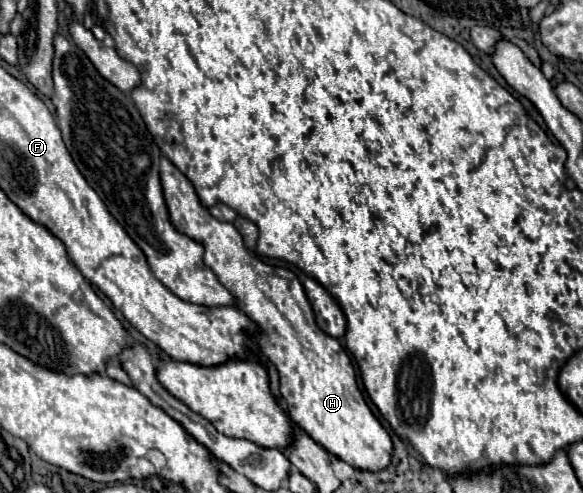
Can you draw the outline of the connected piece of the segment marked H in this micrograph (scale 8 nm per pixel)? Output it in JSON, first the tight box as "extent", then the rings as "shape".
{"extent":[161,159,391,471],"shape":[[[161,159],[161,187],[163,187],[163,197],[165,197],[165,205],[169,211],[169,219],[173,223],[173,227],[191,237],[193,241],[201,243],[205,247],[205,265],[213,269],[213,273],[217,275],[217,279],[233,293],[237,307],[251,317],[259,329],[263,331],[253,343],[259,345],[259,349],[263,351],[263,355],[273,361],[273,365],[279,371],[279,381],[281,381],[281,397],[287,403],[287,413],[289,417],[315,441],[319,443],[327,453],[339,457],[341,461],[349,463],[355,469],[361,471],[383,471],[383,467],[387,467],[387,463],[391,463],[391,437],[387,433],[387,429],[381,425],[381,421],[369,411],[359,385],[357,385],[357,377],[355,377],[355,369],[353,363],[349,359],[349,355],[345,353],[345,349],[339,345],[339,341],[331,335],[327,335],[325,331],[321,331],[315,323],[315,315],[313,309],[307,301],[307,295],[303,291],[303,285],[299,283],[297,275],[289,269],[279,269],[279,267],[271,267],[267,263],[263,263],[259,257],[255,257],[253,253],[247,251],[247,247],[243,245],[243,237],[239,235],[239,231],[235,229],[233,223],[227,221],[217,221],[199,201],[193,183],[169,161],[169,159]]]}

